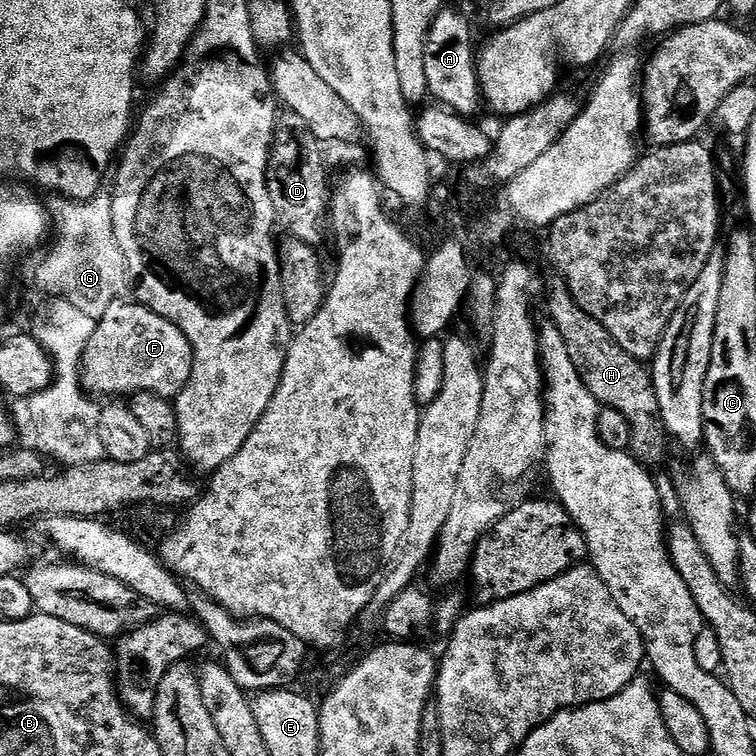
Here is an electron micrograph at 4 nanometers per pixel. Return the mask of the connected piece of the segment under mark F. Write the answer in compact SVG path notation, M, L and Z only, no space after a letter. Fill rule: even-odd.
M118 298L110 306L106 306L106 314L102 314L96 321L94 336L90 338L85 348L84 356L80 364L80 384L84 391L93 397L108 396L104 398L128 398L134 392L149 392L155 396L174 398L190 382L190 370L192 369L192 347L174 326L166 318L154 314L146 306L136 303L135 299Z

